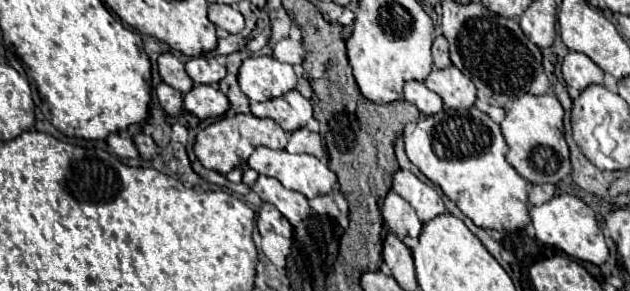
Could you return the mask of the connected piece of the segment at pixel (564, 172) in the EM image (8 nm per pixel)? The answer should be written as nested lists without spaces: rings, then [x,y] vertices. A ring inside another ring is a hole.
[[[521,95],[517,97],[503,123],[503,137],[507,141],[507,161],[513,169],[533,185],[557,185],[571,173],[569,147],[563,137],[563,107],[555,95]]]

